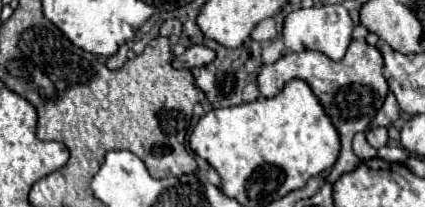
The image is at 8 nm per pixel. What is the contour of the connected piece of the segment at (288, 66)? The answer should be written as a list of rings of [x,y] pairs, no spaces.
[[[351,41],[345,57],[341,61],[331,61],[327,55],[319,51],[301,51],[301,53],[287,53],[273,65],[261,65],[257,75],[257,89],[261,97],[275,97],[283,85],[291,79],[303,79],[319,103],[323,105],[327,117],[331,119],[333,127],[339,133],[341,139],[341,151],[339,159],[335,161],[331,173],[327,175],[327,183],[335,183],[343,173],[349,173],[359,165],[359,159],[351,151],[353,135],[359,131],[365,131],[369,123],[373,121],[375,113],[381,109],[385,97],[387,97],[387,81],[381,73],[383,69],[383,57],[377,47],[367,45],[365,41]]]

